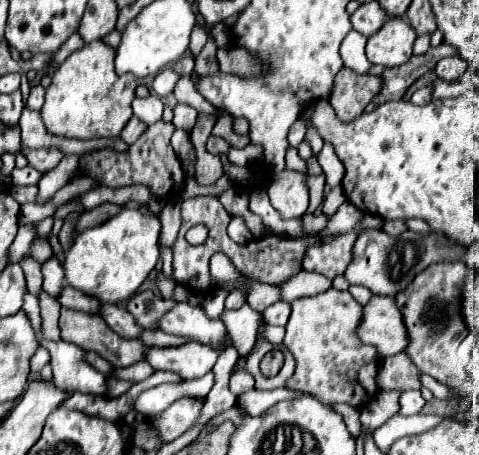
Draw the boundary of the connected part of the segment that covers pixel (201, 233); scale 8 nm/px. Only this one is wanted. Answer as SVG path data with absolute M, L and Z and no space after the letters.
M202 224L191 227L186 234L187 241L192 245L199 245L205 241L205 226Z

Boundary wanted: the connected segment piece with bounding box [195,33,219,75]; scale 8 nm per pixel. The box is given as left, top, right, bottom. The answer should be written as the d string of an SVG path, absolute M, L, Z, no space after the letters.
M209 33L209 39L207 39L207 45L201 49L201 53L197 55L197 63L195 63L195 71L199 75L207 75L207 71L219 71L219 63L215 59L215 53L217 53L217 47L213 45L213 37Z

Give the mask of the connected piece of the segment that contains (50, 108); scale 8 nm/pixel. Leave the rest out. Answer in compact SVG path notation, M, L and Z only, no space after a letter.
M101 41L87 43L59 65L51 87L45 91L41 119L47 133L67 139L101 139L119 137L131 119L131 101L135 99L135 77L115 75L115 49Z

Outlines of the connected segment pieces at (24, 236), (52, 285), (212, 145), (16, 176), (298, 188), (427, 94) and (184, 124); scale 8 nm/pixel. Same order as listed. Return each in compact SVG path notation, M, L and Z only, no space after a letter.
M21 225L17 237L15 237L13 245L11 245L11 261L19 261L29 251L35 237L37 237L35 225Z
M51 257L47 263L43 263L41 271L43 271L43 277L45 277L45 281L43 281L43 291L45 291L47 295L55 297L55 295L59 293L61 285L63 285L63 267L59 265L59 261L57 261L55 257Z
M211 137L207 141L207 151L213 153L213 155L223 155L225 149L229 149L229 143L223 141L223 139L219 139L219 137Z
M29 165L23 168L15 168L11 173L11 179L16 186L29 186L37 184L42 177L42 173L39 173L36 169L33 169Z
M281 171L273 177L267 189L271 205L279 211L281 219L301 217L309 207L309 191L305 187L305 175L295 171Z
M431 87L417 89L417 91L411 95L411 103L413 103L413 105L427 105L427 103L431 101L431 93L433 93Z
M179 103L179 105L173 109L173 115L175 115L175 117L173 117L175 127L187 131L187 135L189 135L191 129L193 129L193 125L195 125L195 121L197 121L197 111L195 111L193 107L189 107L189 105Z

